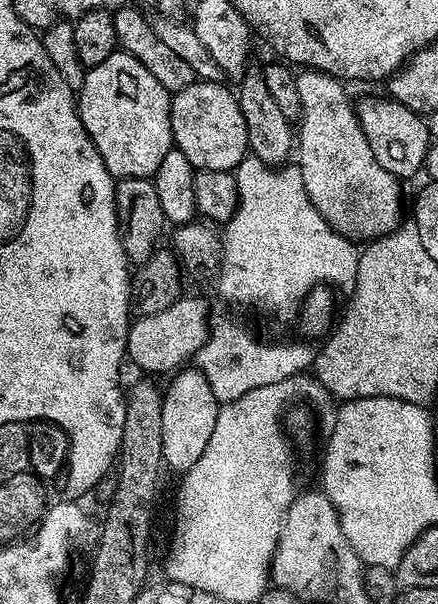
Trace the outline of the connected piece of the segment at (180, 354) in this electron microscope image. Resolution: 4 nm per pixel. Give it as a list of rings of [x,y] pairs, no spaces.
[[[183,295],[163,312],[137,317],[131,323],[130,333],[126,339],[126,354],[129,363],[132,362],[136,367],[143,368],[146,371],[143,373],[146,374],[173,373],[189,361],[186,360],[189,356],[190,359],[197,357],[206,337],[210,334],[211,327],[209,306],[198,296]]]

